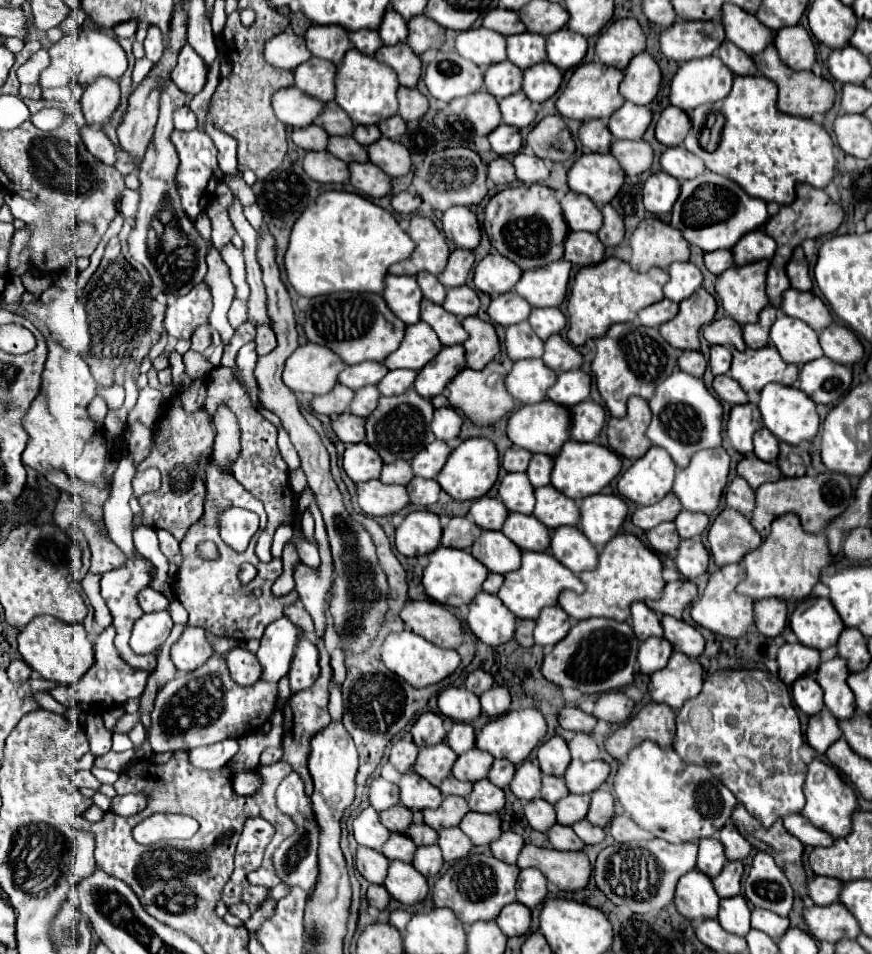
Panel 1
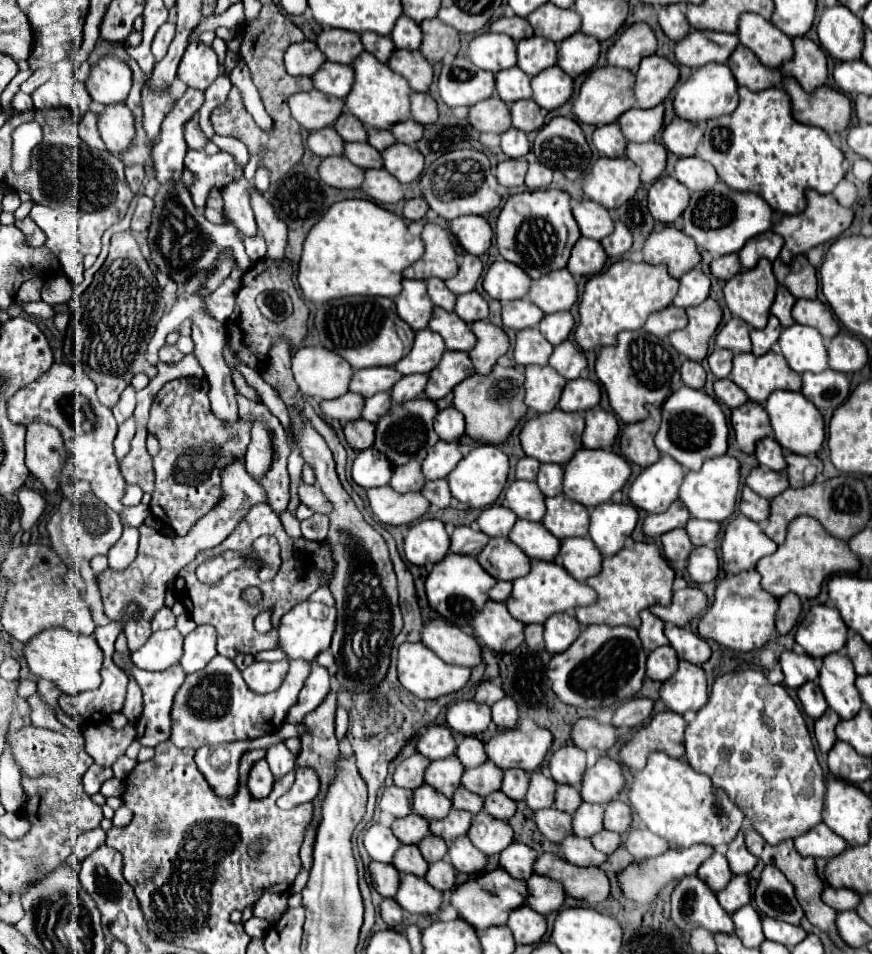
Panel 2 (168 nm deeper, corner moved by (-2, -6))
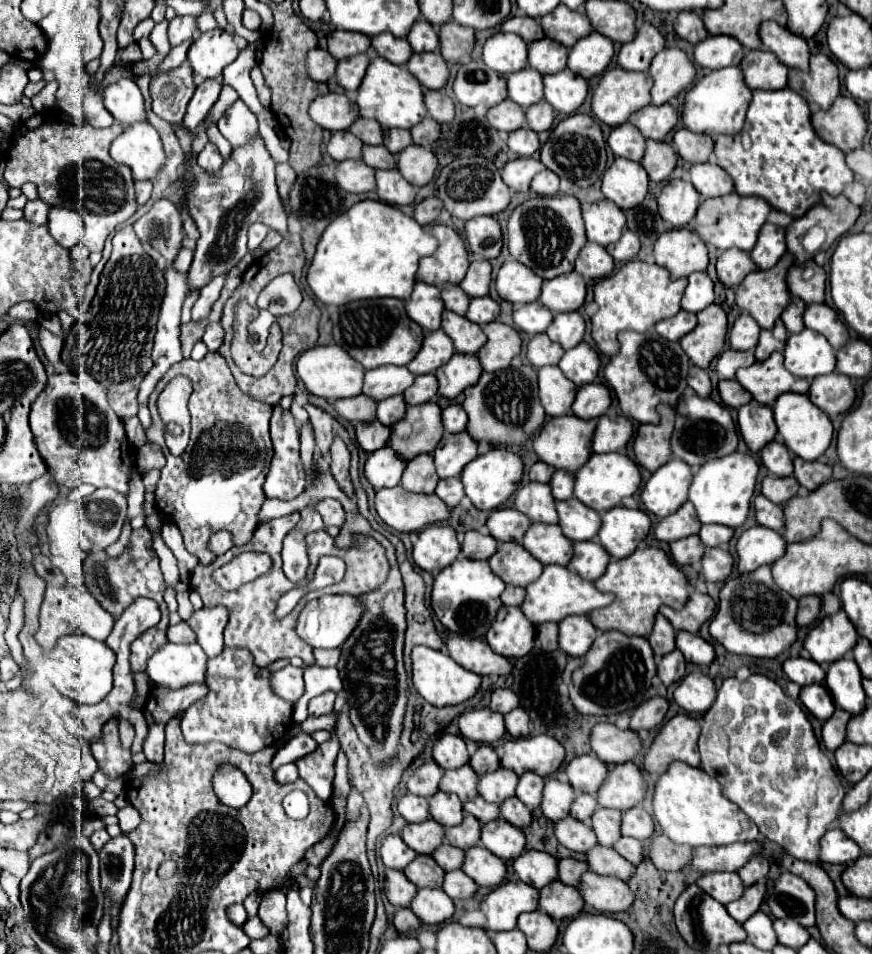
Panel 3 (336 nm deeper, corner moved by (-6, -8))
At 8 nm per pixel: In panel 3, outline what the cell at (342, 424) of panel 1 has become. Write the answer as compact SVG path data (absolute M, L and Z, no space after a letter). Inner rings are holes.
M379 421L357 423L357 425L355 425L355 433L357 433L359 445L361 445L367 453L371 453L371 451L377 451L379 447L387 445L387 437L391 437L391 427L381 425Z

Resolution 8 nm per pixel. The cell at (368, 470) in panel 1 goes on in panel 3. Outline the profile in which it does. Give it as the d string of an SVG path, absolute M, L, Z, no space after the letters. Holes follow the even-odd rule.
M381 447L369 455L365 463L365 477L375 489L397 487L405 467L407 461L403 461L403 457L399 457L391 447Z

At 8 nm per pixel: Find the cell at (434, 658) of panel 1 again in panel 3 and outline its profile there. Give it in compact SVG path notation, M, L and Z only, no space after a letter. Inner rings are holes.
M415 647L411 653L413 659L413 671L411 671L411 679L415 689L421 693L421 697L435 705L435 707L447 707L447 705L457 705L463 703L467 699L471 699L479 687L481 687L481 677L463 669L461 665L457 665L447 653L443 651L435 651L429 647Z

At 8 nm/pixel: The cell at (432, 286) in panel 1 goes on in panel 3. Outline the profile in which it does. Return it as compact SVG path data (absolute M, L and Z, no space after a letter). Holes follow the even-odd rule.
M445 283L441 287L441 299L445 301L445 307L449 311L455 311L457 315L465 315L467 307L469 307L469 301L471 301L465 295L465 291L459 285L453 285L453 283Z

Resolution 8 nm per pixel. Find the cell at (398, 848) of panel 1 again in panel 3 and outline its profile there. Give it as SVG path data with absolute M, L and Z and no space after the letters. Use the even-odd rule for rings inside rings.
M417 855L405 869L405 877L417 887L441 887L445 871L435 863L431 855Z

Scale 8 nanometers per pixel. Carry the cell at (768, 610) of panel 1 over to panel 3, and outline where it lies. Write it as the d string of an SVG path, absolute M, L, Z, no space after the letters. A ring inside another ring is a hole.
M807 595L799 599L799 611L797 611L797 625L807 627L811 625L821 613L821 597Z

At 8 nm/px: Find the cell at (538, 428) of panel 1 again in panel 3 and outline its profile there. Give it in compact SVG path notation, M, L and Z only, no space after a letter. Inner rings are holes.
M563 415L563 417L553 417L549 419L543 429L539 431L539 435L533 441L533 449L539 455L541 461L553 465L555 469L565 469L569 473L575 473L577 469L583 467L583 463L587 463L587 459L591 457L593 449L591 449L591 437L595 431L597 419L579 419L575 415Z

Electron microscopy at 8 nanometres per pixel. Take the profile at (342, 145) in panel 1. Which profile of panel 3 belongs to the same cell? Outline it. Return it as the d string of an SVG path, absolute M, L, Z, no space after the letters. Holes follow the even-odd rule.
M365 145L363 147L363 161L373 169L395 169L397 157L387 151L383 145Z

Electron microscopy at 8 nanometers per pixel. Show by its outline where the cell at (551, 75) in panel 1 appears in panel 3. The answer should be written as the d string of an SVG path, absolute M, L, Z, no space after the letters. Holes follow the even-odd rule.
M563 69L553 75L543 77L545 83L545 99L553 105L555 111L571 115L575 113L587 97L589 85L587 79L571 73L571 69Z

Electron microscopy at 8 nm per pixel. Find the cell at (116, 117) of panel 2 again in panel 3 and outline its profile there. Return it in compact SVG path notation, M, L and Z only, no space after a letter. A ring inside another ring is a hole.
M149 123L123 129L111 145L111 157L133 171L135 181L151 181L165 165L165 149L159 133Z

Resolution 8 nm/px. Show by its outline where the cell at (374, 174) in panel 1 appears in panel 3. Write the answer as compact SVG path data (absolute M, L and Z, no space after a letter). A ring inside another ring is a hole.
M377 171L377 195L383 203L389 205L409 205L415 201L417 187L403 179L403 175L393 171Z

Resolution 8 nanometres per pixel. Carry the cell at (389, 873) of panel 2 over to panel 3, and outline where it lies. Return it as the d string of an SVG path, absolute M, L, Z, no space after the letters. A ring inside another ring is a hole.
M395 869L385 871L385 895L389 903L393 903L395 907L409 907L415 893L417 887L405 877L403 871L395 871Z

